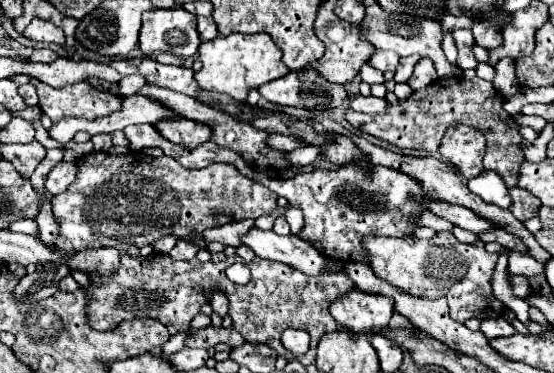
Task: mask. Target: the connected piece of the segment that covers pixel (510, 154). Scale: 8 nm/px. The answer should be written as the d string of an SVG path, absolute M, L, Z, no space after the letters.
M440 78L432 82L430 86L412 92L408 100L400 100L398 106L390 106L390 110L384 116L368 116L362 112L346 110L346 120L382 140L388 140L400 148L420 148L428 152L436 152L440 146L440 140L444 132L450 126L456 124L468 124L486 136L486 156L484 156L484 168L494 170L502 176L504 184L508 188L518 184L520 178L520 166L526 160L522 152L522 134L518 130L518 124L514 124L512 116L502 108L504 96L498 94L492 86L492 82L474 78Z

